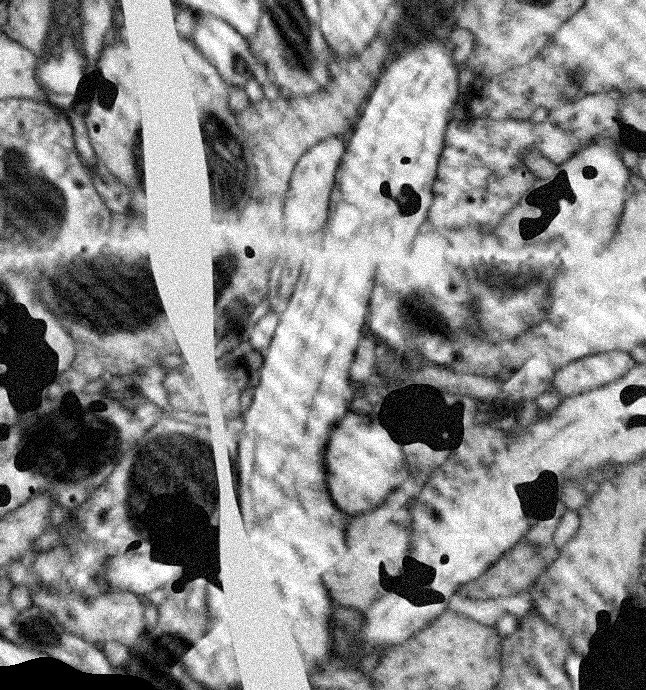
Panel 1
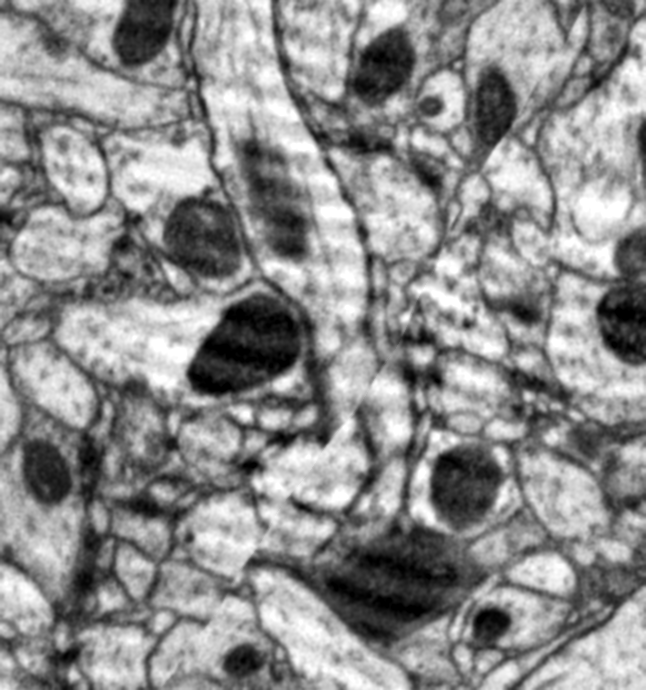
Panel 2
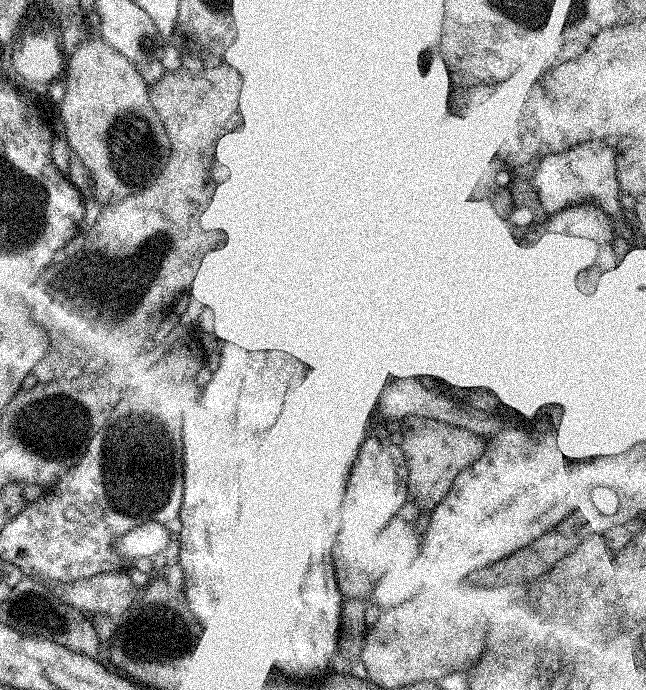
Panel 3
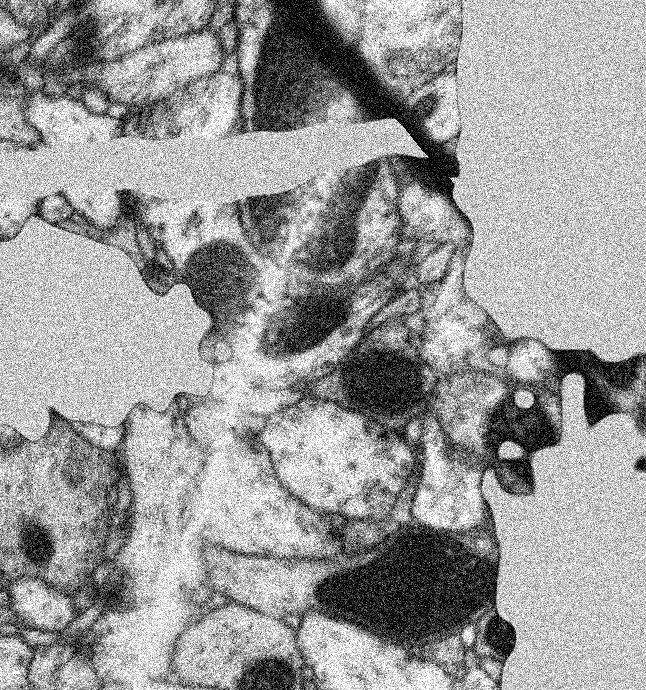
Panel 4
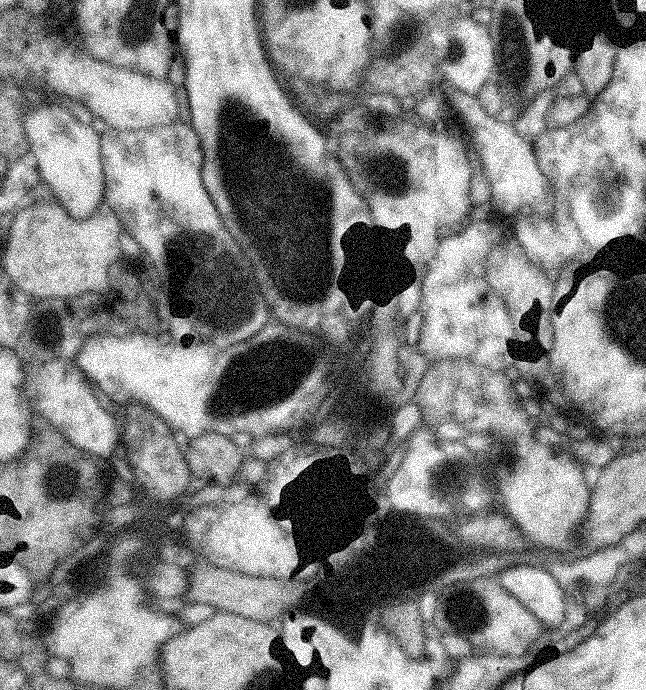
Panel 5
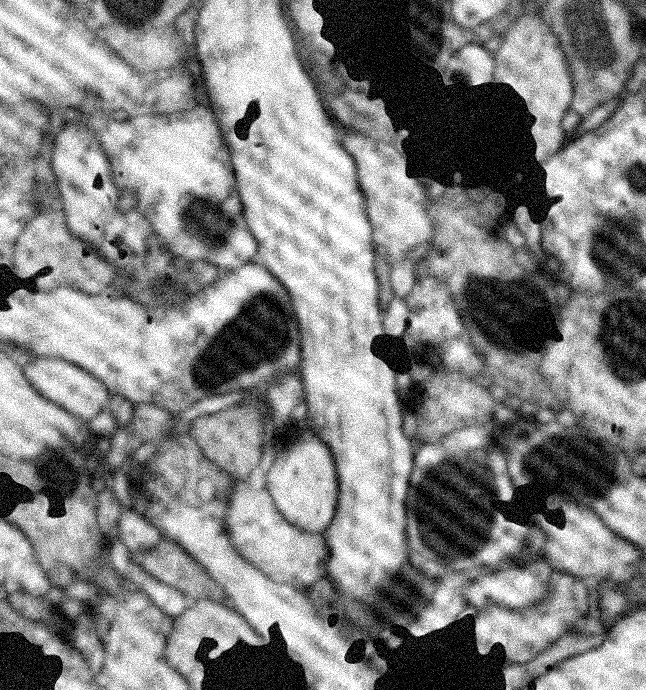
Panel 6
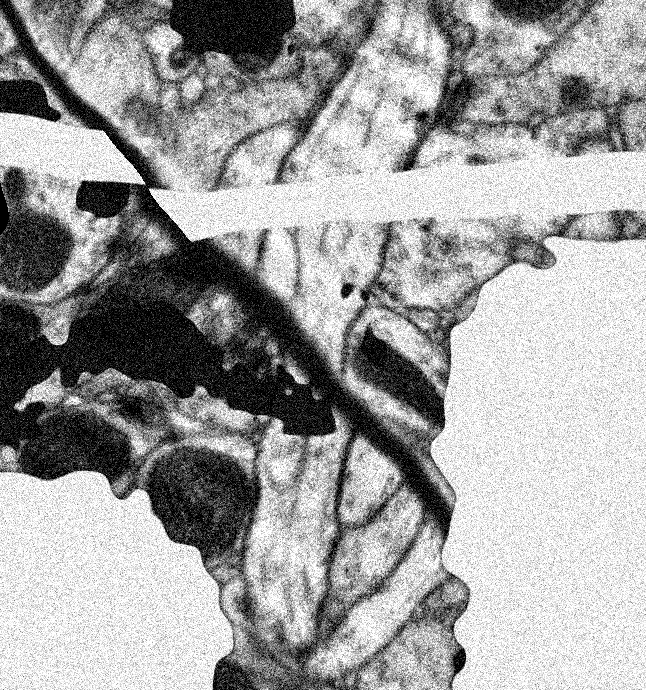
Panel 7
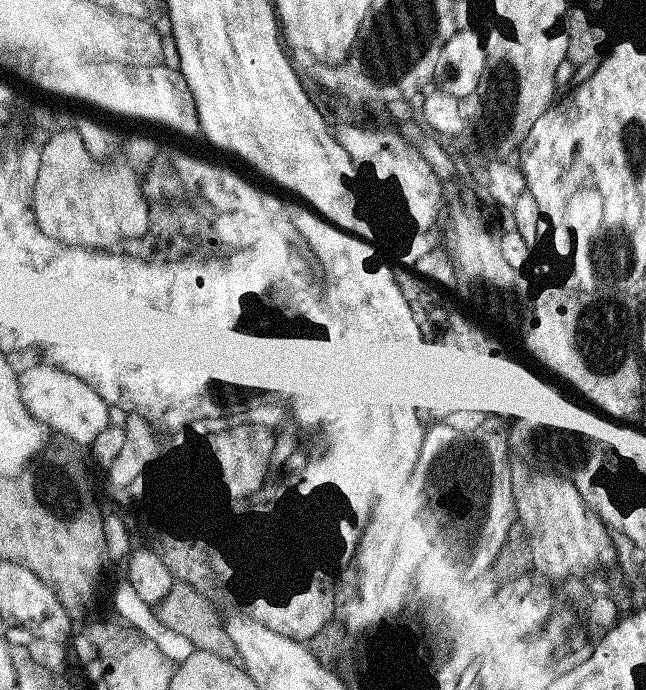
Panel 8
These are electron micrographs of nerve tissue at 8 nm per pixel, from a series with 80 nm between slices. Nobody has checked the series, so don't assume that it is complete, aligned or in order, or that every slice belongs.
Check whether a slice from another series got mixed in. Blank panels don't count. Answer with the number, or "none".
none

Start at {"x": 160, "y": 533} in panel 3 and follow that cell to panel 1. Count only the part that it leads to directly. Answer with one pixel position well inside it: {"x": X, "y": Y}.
{"x": 130, "y": 573}

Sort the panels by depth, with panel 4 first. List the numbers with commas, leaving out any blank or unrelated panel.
4, 5, 2, 8, 6, 7, 1, 3

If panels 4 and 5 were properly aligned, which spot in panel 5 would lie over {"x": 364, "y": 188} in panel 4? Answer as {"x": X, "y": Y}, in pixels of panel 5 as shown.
{"x": 332, "y": 215}

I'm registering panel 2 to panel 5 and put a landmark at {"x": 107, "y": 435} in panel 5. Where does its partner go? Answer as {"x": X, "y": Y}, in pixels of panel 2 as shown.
{"x": 91, "y": 409}

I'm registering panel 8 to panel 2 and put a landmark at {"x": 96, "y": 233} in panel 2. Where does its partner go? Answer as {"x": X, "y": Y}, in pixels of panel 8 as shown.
{"x": 124, "y": 171}

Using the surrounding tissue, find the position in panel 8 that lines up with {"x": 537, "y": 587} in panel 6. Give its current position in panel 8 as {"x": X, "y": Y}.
{"x": 528, "y": 602}

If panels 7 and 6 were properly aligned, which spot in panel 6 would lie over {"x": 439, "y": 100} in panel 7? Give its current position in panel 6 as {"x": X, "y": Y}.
{"x": 208, "y": 90}

